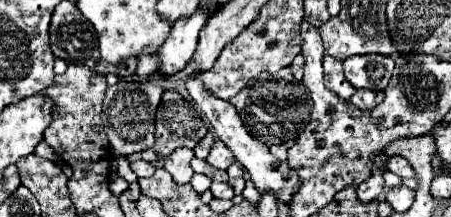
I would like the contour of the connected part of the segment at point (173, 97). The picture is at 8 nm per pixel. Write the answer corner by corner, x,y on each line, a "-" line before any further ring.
166,91
156,115
156,143
152,149
138,153
138,159
154,163
158,157
168,157
178,147
194,149
206,133
208,125
198,115
196,107
178,91

